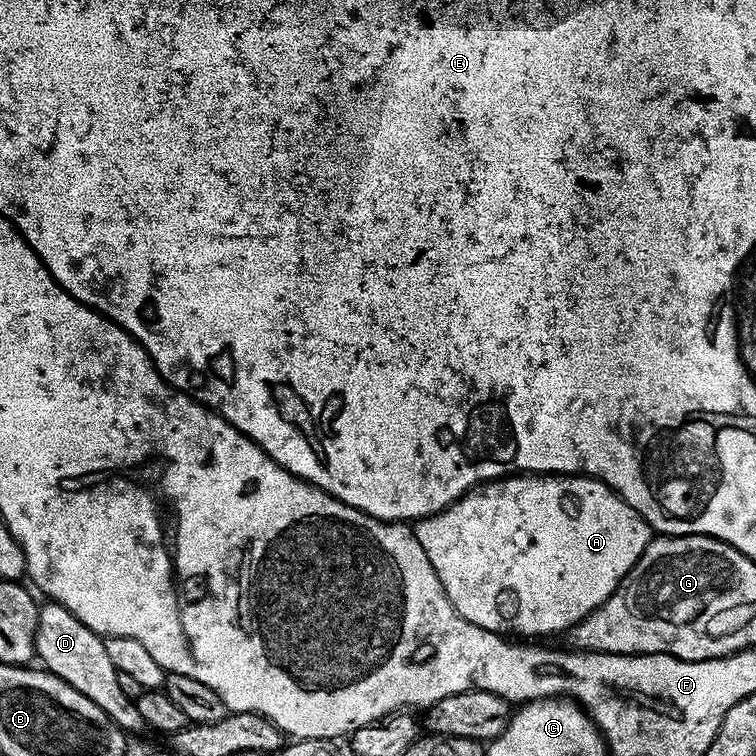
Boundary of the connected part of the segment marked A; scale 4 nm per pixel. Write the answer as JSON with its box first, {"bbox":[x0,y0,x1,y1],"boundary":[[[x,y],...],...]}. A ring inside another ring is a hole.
{"bbox":[414,474,654,638],"boundary":[[[513,474],[502,476],[499,480],[489,480],[488,483],[473,488],[460,500],[455,500],[451,506],[444,508],[436,516],[428,516],[424,520],[417,520],[414,531],[422,550],[426,550],[426,558],[430,558],[430,566],[438,574],[438,582],[442,582],[444,592],[450,598],[454,610],[466,618],[466,622],[474,622],[474,626],[482,626],[491,632],[512,634],[517,632],[520,638],[540,638],[551,632],[567,633],[589,616],[599,604],[604,604],[606,598],[616,591],[619,584],[624,583],[626,574],[642,558],[646,546],[654,538],[654,533],[638,514],[612,488],[605,486],[602,480],[595,480],[593,476],[583,474]]]}

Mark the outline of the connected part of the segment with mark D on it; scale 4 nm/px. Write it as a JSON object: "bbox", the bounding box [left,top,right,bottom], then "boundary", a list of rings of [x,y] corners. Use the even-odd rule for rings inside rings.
{"bbox":[36,602,146,733],"boundary":[[[48,602],[41,607],[40,628],[36,631],[36,656],[47,671],[74,686],[74,690],[86,694],[86,698],[90,698],[90,702],[94,702],[116,721],[116,725],[124,729],[125,733],[145,731],[146,725],[142,714],[138,714],[135,700],[122,694],[122,686],[118,686],[116,667],[106,655],[104,640],[78,618],[74,618],[74,614],[66,610],[66,606]]]}

